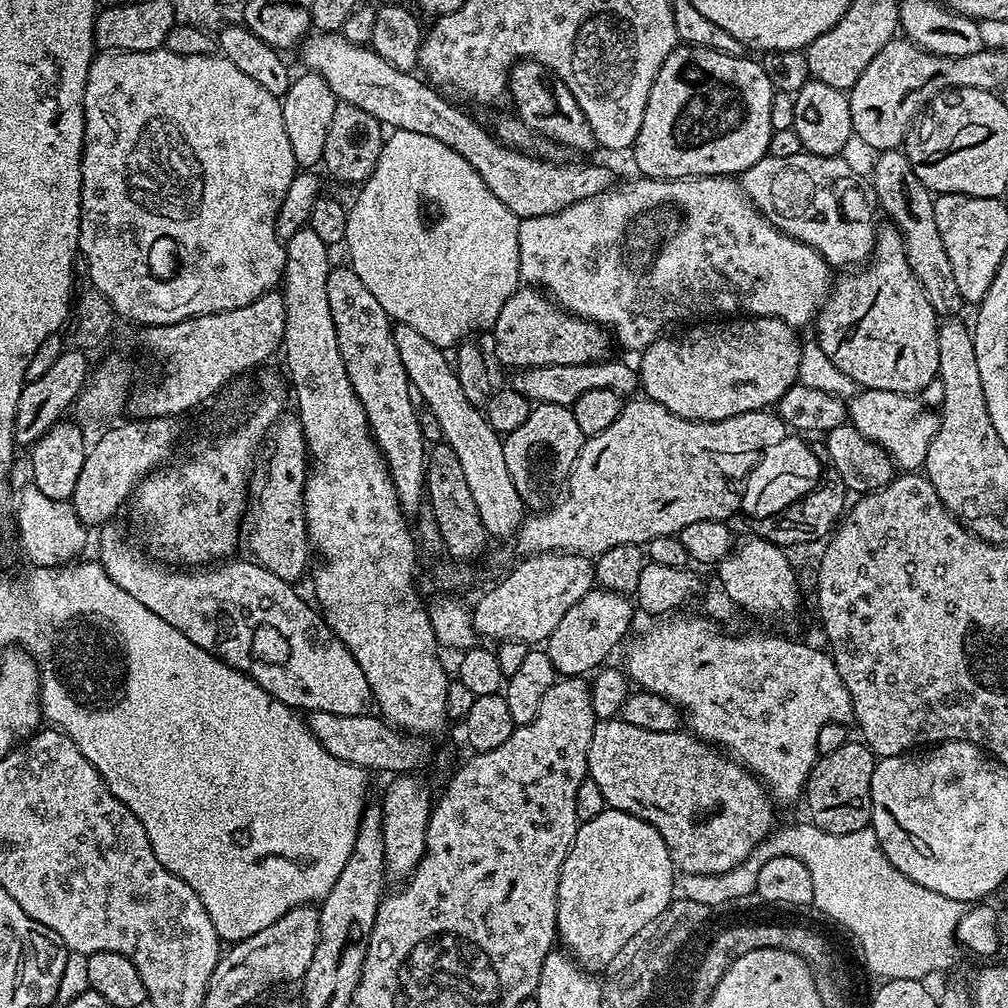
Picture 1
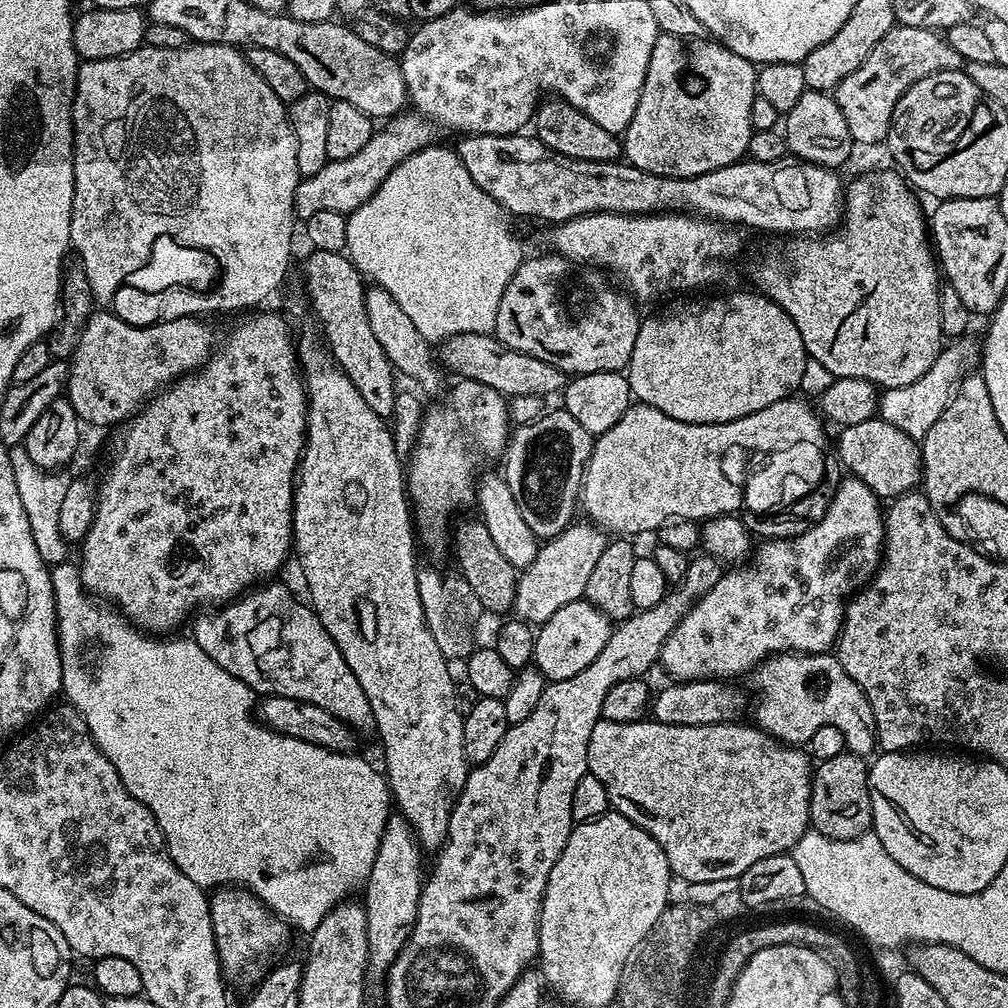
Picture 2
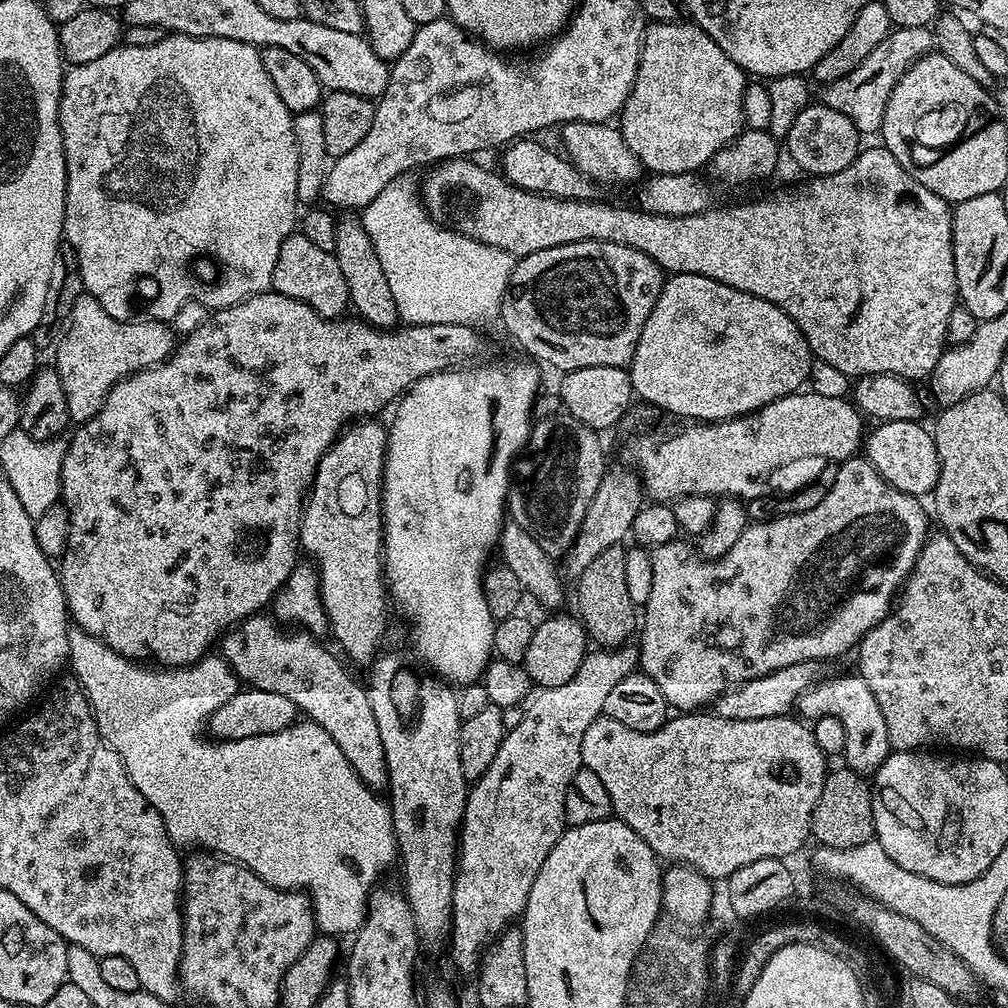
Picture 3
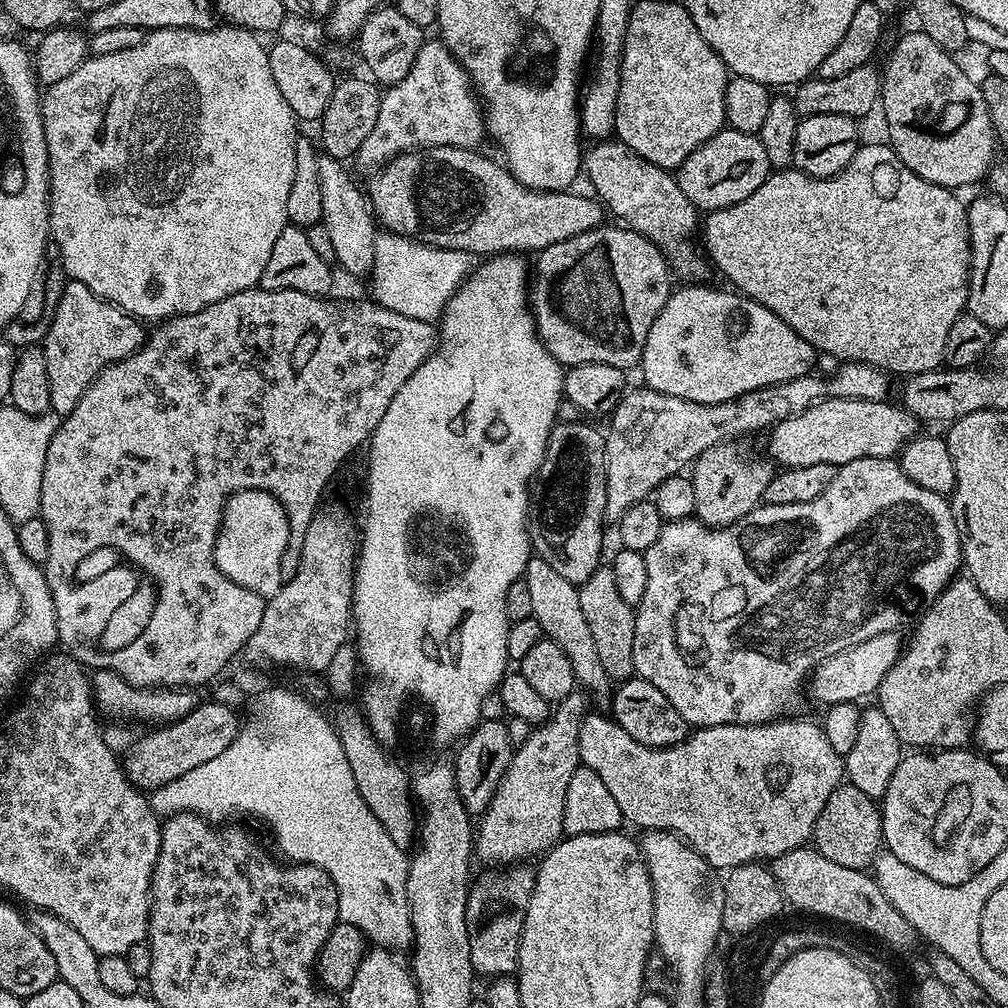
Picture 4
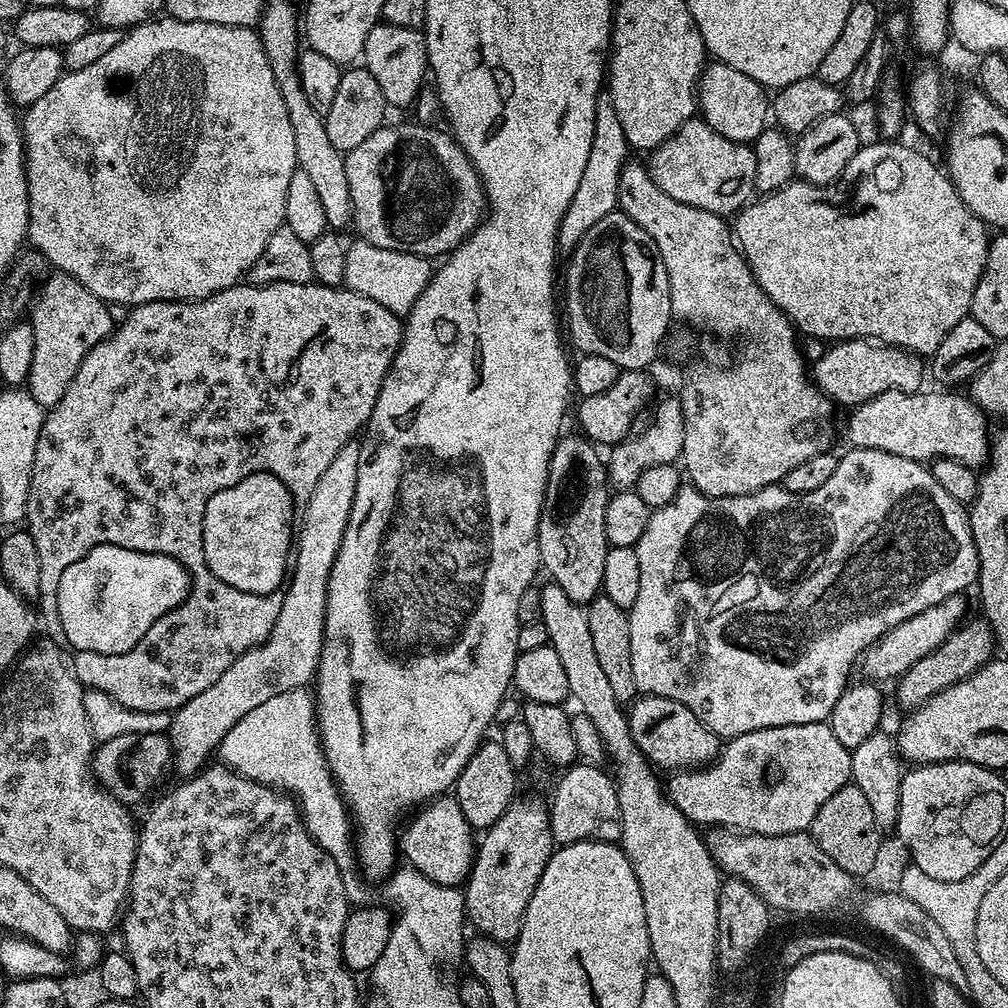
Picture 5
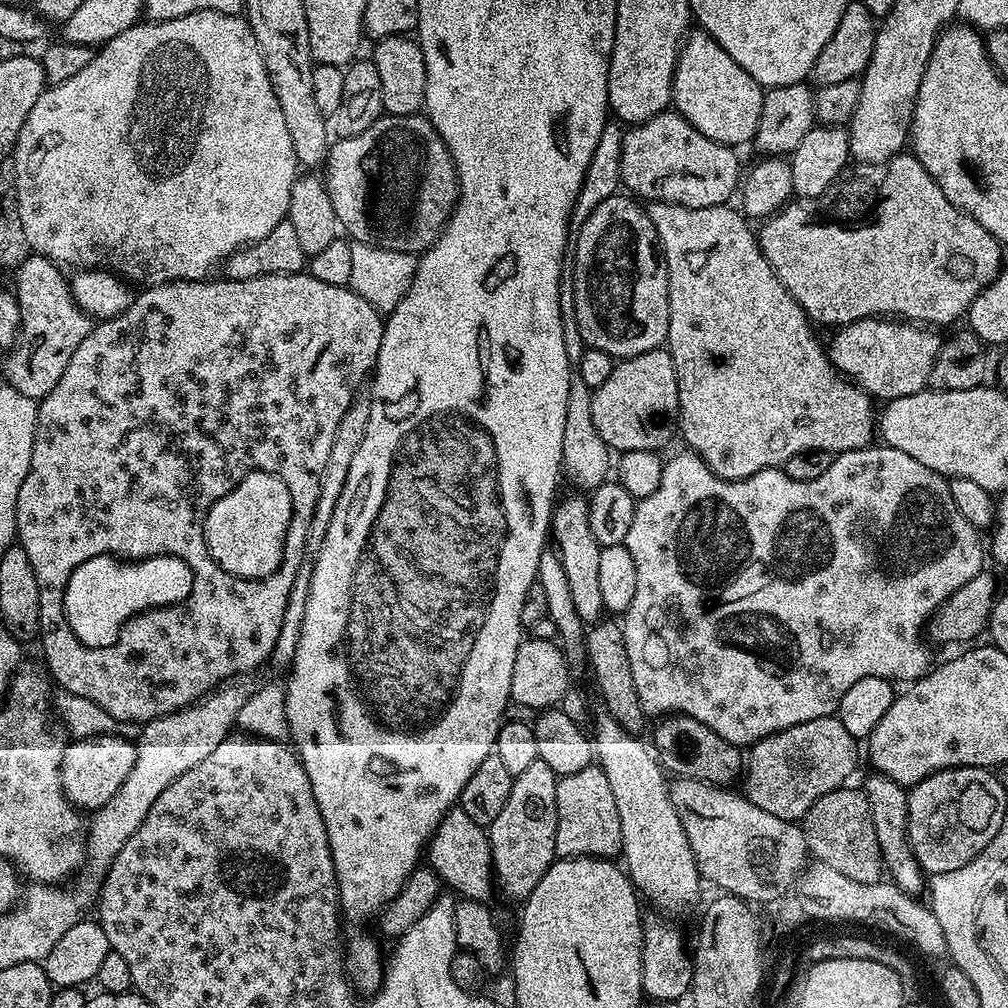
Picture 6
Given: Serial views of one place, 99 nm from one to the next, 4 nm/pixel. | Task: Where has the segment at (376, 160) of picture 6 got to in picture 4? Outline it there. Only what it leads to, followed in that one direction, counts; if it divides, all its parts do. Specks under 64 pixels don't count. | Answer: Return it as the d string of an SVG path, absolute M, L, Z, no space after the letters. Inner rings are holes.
M434 146L416 148L380 165L371 173L366 184L366 199L373 217L381 229L397 232L412 240L421 240L435 248L462 250L476 258L497 254L539 254L546 246L566 242L583 232L589 232L605 223L606 209L591 195L579 196L576 190L539 192L525 188L514 179L503 163L495 164L476 148Z

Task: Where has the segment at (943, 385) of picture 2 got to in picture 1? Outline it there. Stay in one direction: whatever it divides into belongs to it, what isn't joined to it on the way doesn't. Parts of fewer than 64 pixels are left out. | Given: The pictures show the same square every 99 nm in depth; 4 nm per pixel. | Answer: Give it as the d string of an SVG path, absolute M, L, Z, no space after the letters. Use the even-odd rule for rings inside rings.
M939 379L911 396L890 390L865 388L851 397L850 423L867 440L885 448L897 469L920 470L926 462L926 450L930 450L930 442L940 425L937 409L943 403L944 387L940 385Z

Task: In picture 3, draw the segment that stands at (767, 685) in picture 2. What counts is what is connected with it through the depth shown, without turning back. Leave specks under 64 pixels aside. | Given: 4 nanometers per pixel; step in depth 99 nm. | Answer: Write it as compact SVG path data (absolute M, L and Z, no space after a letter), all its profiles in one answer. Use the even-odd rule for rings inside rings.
M858 674L821 679L819 684L814 684L810 691L802 694L800 704L816 704L816 716L833 716L842 722L842 726L846 726L846 746L842 760L861 776L868 778L875 774L893 751L890 734L886 734L886 718L882 714L882 706L878 706L878 698L874 698L870 686L866 686Z

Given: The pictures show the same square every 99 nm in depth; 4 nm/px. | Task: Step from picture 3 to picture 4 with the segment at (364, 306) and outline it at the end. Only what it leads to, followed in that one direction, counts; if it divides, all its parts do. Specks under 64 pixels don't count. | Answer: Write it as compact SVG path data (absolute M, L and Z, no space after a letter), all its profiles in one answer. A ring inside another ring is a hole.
M318 155L318 183L322 186L322 218L334 245L335 263L341 264L352 276L367 277L374 262L374 242L378 235L378 224L371 207L362 193L362 188L352 181L345 165L332 156Z

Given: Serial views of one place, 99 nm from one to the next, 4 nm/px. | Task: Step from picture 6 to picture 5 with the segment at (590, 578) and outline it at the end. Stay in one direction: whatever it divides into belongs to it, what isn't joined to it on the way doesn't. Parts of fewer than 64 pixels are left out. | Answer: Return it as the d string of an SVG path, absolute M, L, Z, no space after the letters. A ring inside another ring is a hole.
M561 435L557 440L546 478L546 490L542 510L538 518L538 550L543 571L549 572L551 583L556 584L566 593L570 602L587 606L594 597L602 592L602 573L606 567L606 554L609 550L606 538L606 506L610 495L608 469L602 456L599 456L597 445L583 435Z

